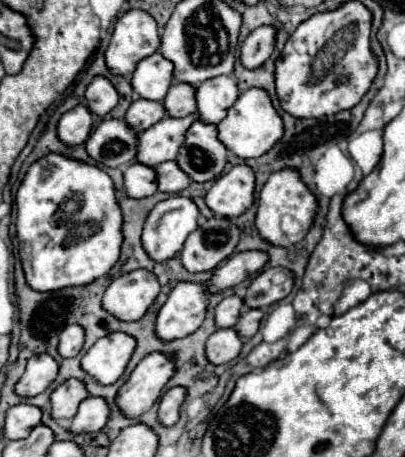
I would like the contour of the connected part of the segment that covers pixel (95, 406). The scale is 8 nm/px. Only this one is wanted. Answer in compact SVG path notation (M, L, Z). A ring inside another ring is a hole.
M88 397L80 403L78 413L74 415L68 431L78 435L78 433L96 433L100 431L106 421L108 421L108 405L102 397Z

